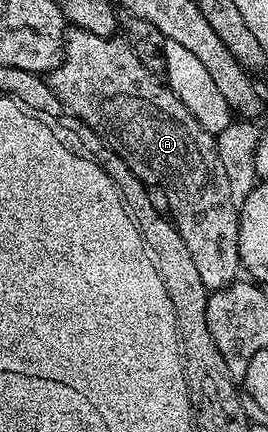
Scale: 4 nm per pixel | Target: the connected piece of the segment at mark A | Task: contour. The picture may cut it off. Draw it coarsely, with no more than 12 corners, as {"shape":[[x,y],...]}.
{"shape":[[70,29],[47,81],[171,221],[205,289],[242,273],[214,135],[124,37]]}

